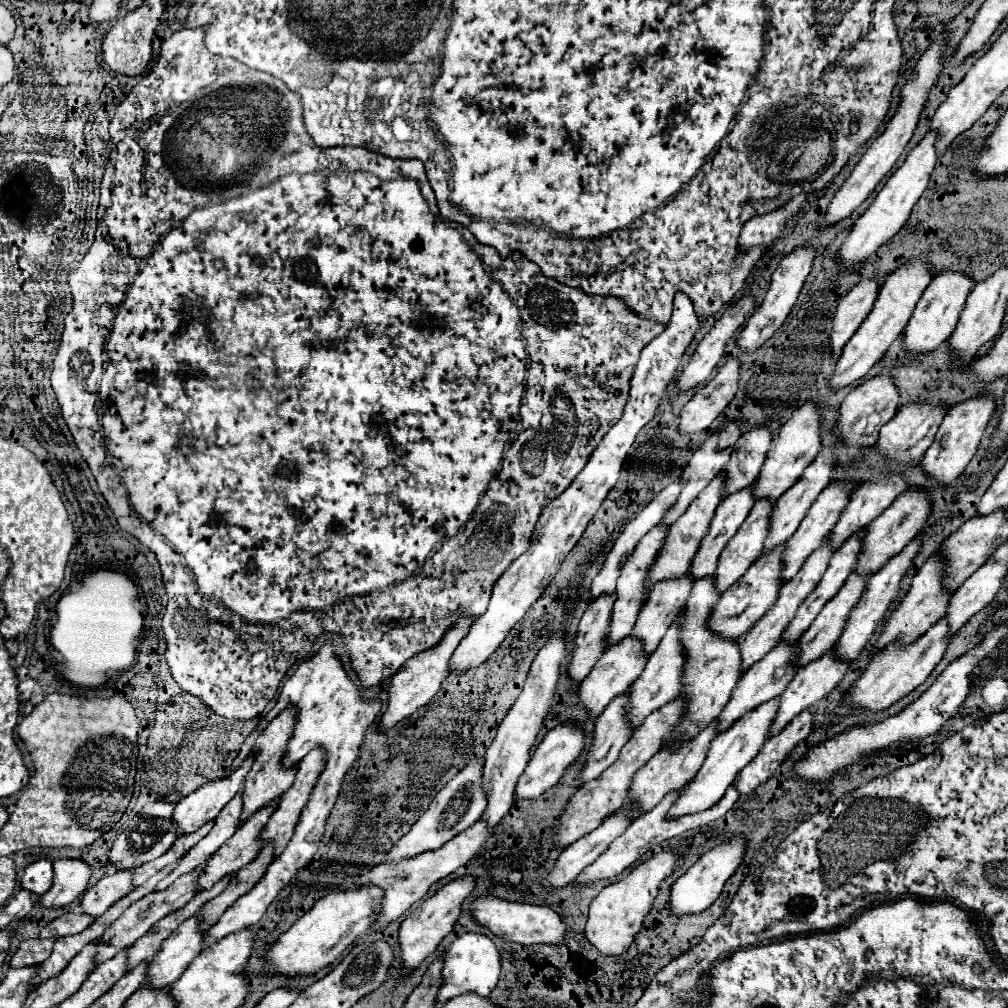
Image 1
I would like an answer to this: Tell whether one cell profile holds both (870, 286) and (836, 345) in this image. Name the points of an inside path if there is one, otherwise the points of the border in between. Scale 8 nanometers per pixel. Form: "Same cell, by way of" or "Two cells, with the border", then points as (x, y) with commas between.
Same cell, by way of (863, 307)

